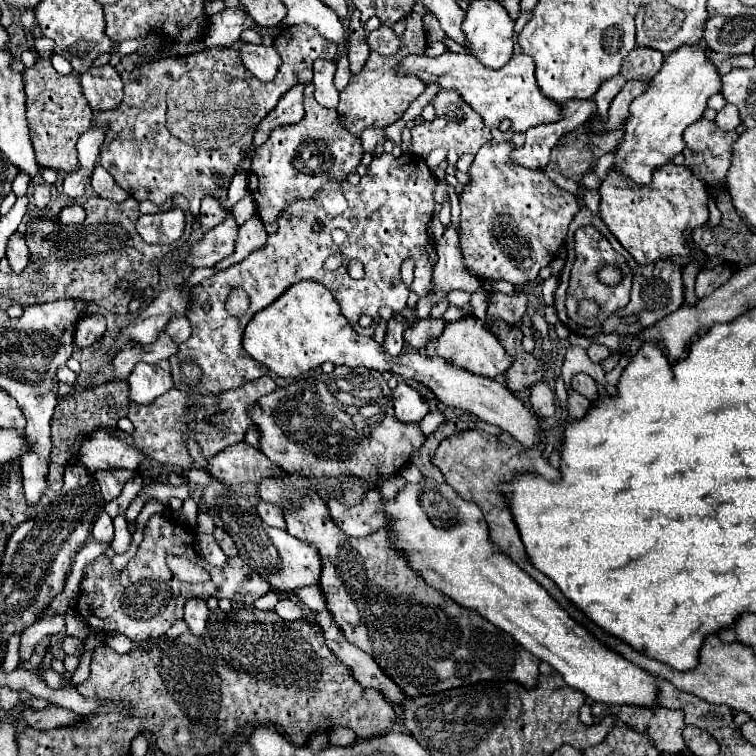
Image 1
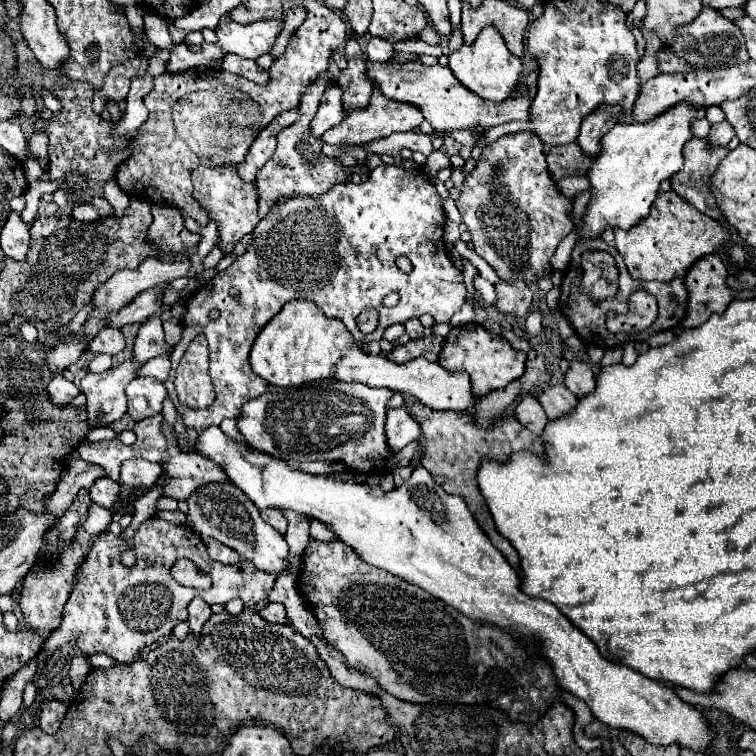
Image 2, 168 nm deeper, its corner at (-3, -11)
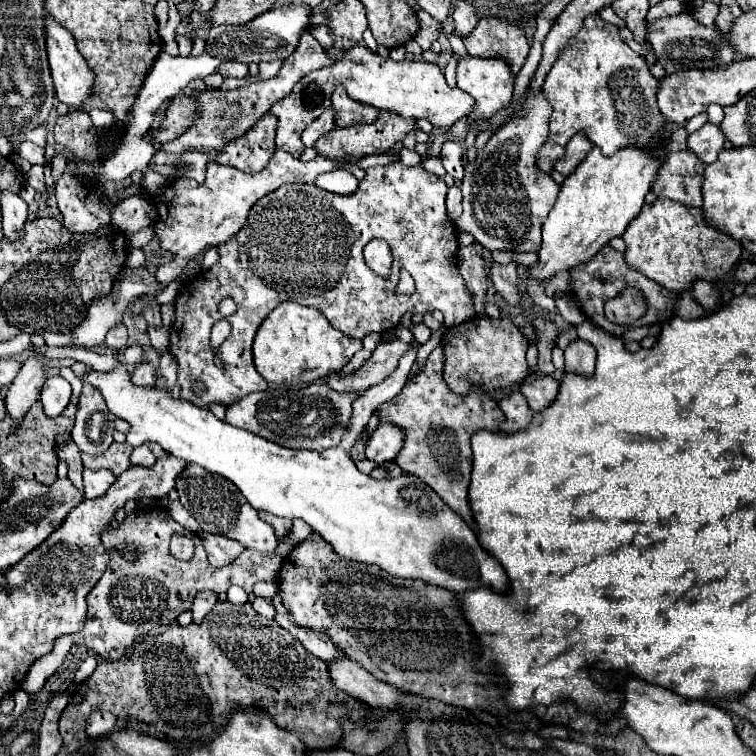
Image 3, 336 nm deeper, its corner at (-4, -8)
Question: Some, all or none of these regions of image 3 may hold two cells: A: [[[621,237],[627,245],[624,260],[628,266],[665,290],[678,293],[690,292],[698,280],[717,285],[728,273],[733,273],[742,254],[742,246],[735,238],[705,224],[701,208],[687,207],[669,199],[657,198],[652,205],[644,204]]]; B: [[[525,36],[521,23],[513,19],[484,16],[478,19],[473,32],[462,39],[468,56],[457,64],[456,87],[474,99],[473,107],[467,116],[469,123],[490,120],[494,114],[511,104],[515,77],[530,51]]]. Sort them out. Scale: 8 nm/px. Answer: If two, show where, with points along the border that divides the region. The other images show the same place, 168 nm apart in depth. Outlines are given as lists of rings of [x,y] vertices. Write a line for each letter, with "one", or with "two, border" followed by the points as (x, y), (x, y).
A: one
B: two, border (468, 56), (502, 58), (508, 64), (510, 71), (516, 75)

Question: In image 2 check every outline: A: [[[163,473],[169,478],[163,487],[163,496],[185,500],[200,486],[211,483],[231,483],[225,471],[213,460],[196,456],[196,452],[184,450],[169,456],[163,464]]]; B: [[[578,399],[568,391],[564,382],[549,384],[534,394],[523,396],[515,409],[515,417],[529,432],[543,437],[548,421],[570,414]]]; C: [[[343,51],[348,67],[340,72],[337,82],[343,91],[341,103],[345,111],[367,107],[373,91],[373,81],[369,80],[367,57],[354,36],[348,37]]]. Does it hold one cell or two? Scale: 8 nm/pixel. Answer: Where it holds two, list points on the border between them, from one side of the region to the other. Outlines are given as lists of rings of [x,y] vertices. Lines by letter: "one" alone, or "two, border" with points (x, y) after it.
A: one
B: two, border (534, 394), (542, 407), (549, 420)
C: one

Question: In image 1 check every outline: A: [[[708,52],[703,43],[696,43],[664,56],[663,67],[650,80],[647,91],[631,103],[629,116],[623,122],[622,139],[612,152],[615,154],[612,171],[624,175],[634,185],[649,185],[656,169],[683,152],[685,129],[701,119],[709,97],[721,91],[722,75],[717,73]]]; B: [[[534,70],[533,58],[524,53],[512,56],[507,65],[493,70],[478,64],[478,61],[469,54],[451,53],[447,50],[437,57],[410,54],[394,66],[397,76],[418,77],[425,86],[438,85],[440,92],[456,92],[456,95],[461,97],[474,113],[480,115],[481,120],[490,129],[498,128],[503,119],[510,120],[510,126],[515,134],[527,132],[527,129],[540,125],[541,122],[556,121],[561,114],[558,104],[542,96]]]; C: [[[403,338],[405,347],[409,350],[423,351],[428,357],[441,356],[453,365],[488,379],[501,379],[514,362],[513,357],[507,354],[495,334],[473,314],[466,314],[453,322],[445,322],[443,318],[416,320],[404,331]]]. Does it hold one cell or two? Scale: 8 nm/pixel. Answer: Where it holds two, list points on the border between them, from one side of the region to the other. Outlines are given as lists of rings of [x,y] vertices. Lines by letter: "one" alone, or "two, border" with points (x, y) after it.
A: one
B: one
C: two, border (446, 322), (441, 334), (433, 338), (423, 350)

